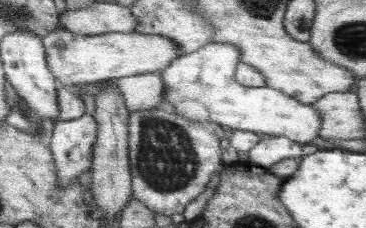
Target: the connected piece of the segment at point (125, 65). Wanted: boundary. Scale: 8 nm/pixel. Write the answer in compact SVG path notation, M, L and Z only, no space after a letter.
M55 30L45 35L42 41L47 51L48 69L55 75L59 87L93 84L143 73L161 73L182 56L180 45L172 38L161 35L132 32L91 36Z

